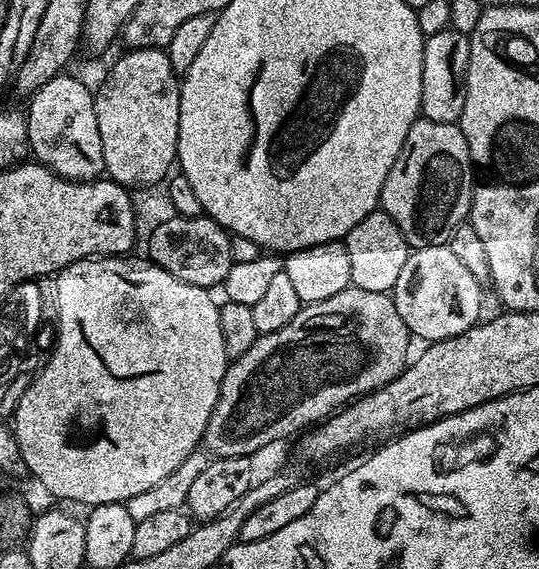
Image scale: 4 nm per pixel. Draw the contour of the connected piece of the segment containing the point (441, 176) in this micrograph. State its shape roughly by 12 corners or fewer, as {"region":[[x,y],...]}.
{"region":[[419,118],[380,207],[413,248],[466,223],[473,159],[457,124]]}

